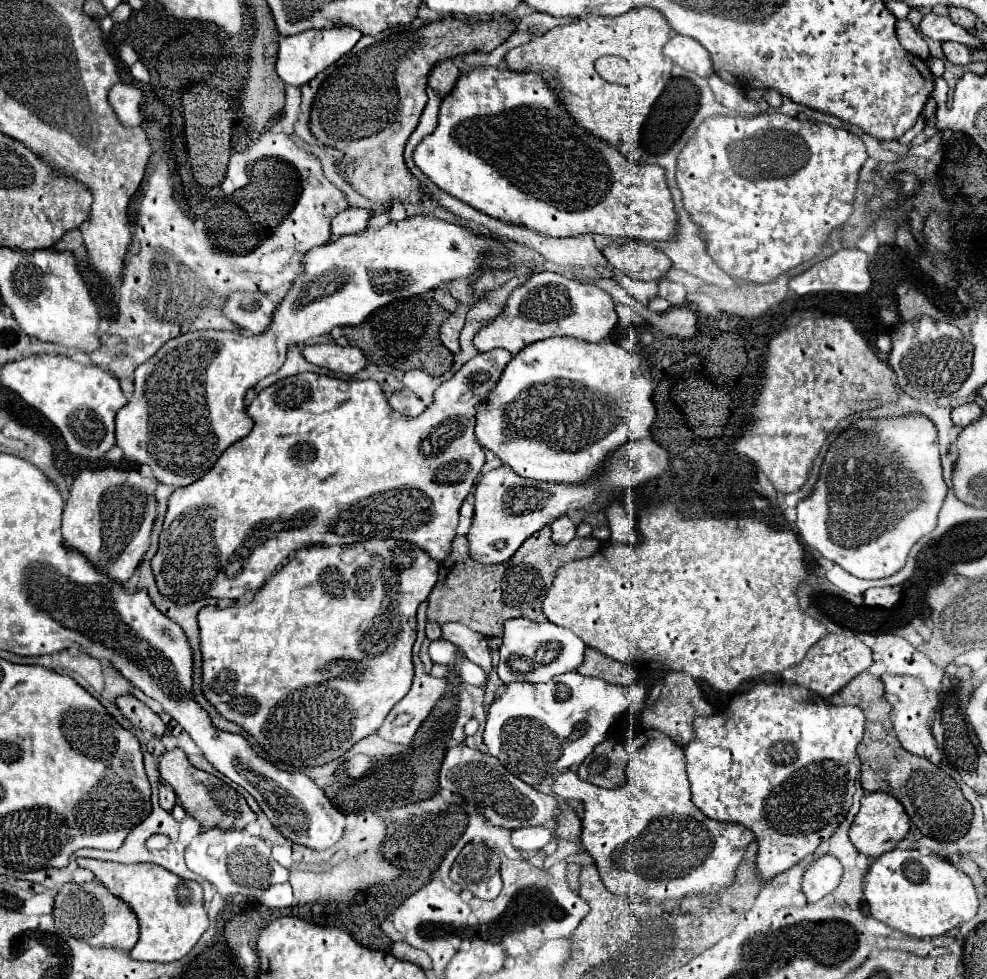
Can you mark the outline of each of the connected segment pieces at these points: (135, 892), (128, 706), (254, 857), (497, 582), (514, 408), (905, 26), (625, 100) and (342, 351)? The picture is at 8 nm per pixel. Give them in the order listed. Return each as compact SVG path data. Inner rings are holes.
M77 859L77 865L89 869L115 897L129 905L139 919L139 941L129 951L135 961L171 963L183 959L199 937L207 931L209 919L203 909L203 889L197 881L183 881L165 867L153 863L113 863L97 859Z
M123 695L117 699L117 707L121 709L121 713L133 723L133 727L147 731L155 737L165 737L169 735L169 727L161 721L161 717L157 713L153 713L143 701L139 701L133 695Z
M211 829L199 833L197 841L191 841L191 845L185 849L185 861L193 873L215 885L223 897L245 895L259 899L267 887L289 879L289 871L271 857L271 847L263 839L253 837L247 831Z
M551 527L537 531L531 535L511 561L501 565L485 565L473 561L469 553L469 541L465 535L455 537L451 543L451 553L441 561L439 581L429 595L429 623L449 623L457 621L485 637L501 637L503 623L511 617L527 617L531 621L545 621L547 617L541 611L541 603L555 579L555 573L561 565L575 559L585 559L595 555L599 549L599 541L589 539L573 539L569 545L559 547L551 541Z
M545 339L541 343L533 343L525 349L521 349L505 367L497 387L493 389L489 401L479 407L477 411L477 441L493 451L505 465L513 467L517 475L537 481L553 481L553 483L591 483L595 479L595 473L601 469L603 459L617 447L625 445L629 439L643 439L651 435L651 425L655 421L655 403L653 403L653 383L639 371L639 357L635 351L627 351L619 343L613 341L601 341L601 343L585 343L583 339Z
M907 19L897 21L897 37L899 37L901 45L909 53L913 53L913 55L917 55L921 59L927 59L929 57L929 47L927 47L925 39L919 35L917 29L913 29L913 25Z
M631 9L621 17L585 15L575 23L555 27L531 43L511 49L505 55L505 63L507 69L517 73L541 75L541 79L561 97L561 107L581 129L617 147L631 163L639 163L644 154L640 144L642 126L649 116L649 107L653 107L665 89L673 67L673 61L661 51L669 37L671 27L657 9ZM603 55L619 55L637 67L637 85L623 87L601 81L593 63Z
M311 345L303 349L305 361L325 367L333 373L341 375L355 375L365 367L365 355L361 349L353 347L339 347L339 345Z

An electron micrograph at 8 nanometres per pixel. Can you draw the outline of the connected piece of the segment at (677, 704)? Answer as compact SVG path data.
M667 673L665 677L665 687L659 695L659 699L647 707L643 713L641 713L641 723L643 727L651 727L651 729L657 729L665 735L669 735L671 739L679 739L683 745L687 745L691 739L693 739L693 719L697 715L709 715L713 713L713 707L705 701L697 681L687 675L687 673Z

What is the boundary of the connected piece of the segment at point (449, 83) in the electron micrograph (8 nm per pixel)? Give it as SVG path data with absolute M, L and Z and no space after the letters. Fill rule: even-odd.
M447 59L447 61L437 63L435 69L431 71L431 75L429 75L429 87L439 97L447 97L453 91L457 79L459 79L459 69L457 69L457 65L453 61Z

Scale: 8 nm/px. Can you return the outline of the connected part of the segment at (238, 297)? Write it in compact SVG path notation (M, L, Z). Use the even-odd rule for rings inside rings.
M233 293L223 305L223 313L253 335L269 329L275 309L277 303L263 293Z

